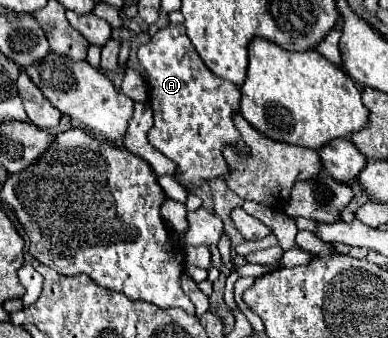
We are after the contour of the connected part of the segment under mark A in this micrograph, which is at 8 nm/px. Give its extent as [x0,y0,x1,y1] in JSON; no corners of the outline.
[137,24,249,190]

